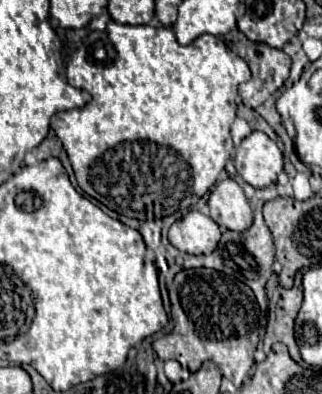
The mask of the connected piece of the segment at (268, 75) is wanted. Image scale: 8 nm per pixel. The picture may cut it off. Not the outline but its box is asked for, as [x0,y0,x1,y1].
[224,28,292,108]

